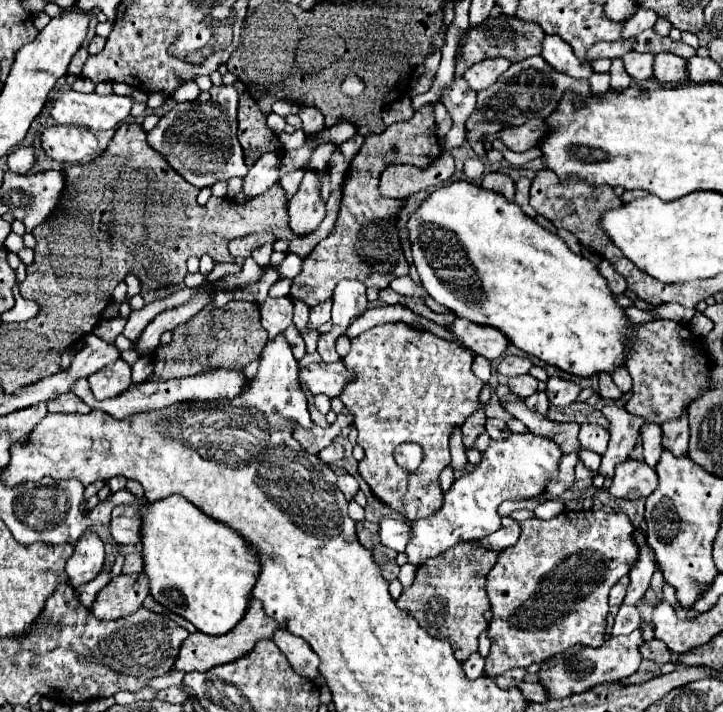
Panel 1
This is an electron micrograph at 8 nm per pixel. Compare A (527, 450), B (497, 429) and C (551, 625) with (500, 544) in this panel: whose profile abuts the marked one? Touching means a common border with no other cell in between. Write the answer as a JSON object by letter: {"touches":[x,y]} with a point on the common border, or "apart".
{"A":{"touches":[489,533]},"B":"apart","C":{"touches":[515,541]}}

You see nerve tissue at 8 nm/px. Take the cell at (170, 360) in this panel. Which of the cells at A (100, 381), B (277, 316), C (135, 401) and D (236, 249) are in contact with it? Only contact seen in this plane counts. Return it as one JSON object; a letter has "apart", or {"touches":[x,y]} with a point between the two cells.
{"A":"apart","B":{"touches":[261,323]},"C":{"touches":[196,374]},"D":"apart"}

